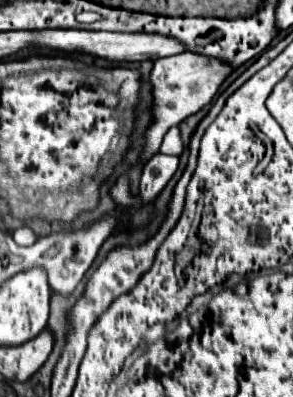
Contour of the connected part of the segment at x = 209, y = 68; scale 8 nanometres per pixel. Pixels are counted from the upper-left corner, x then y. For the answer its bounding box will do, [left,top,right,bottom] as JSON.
[143,53,233,159]

